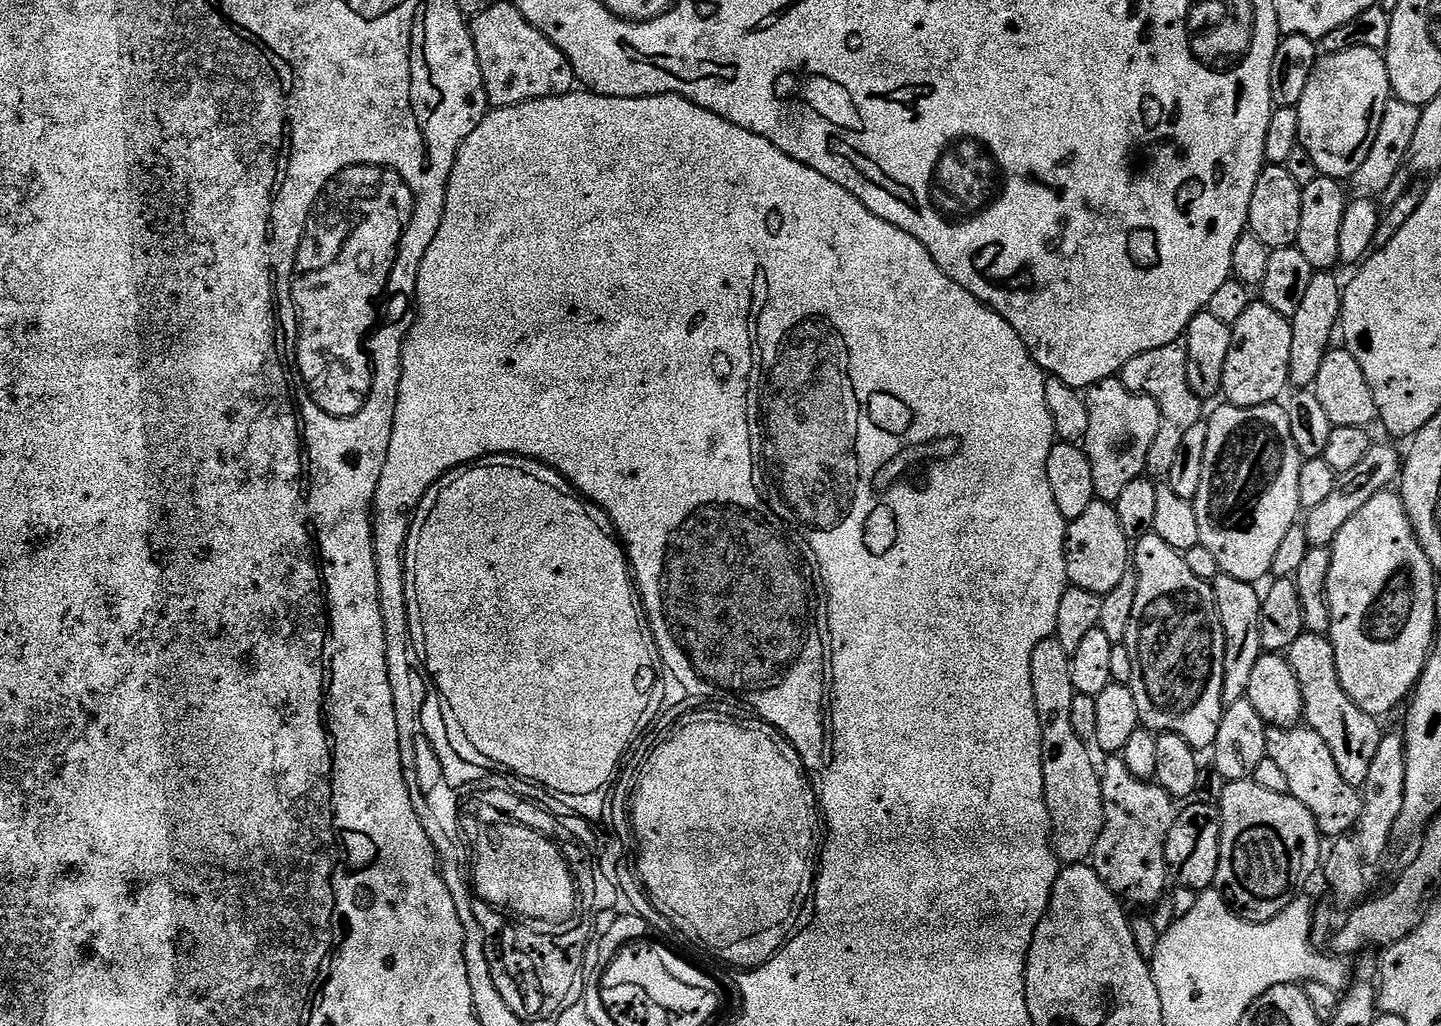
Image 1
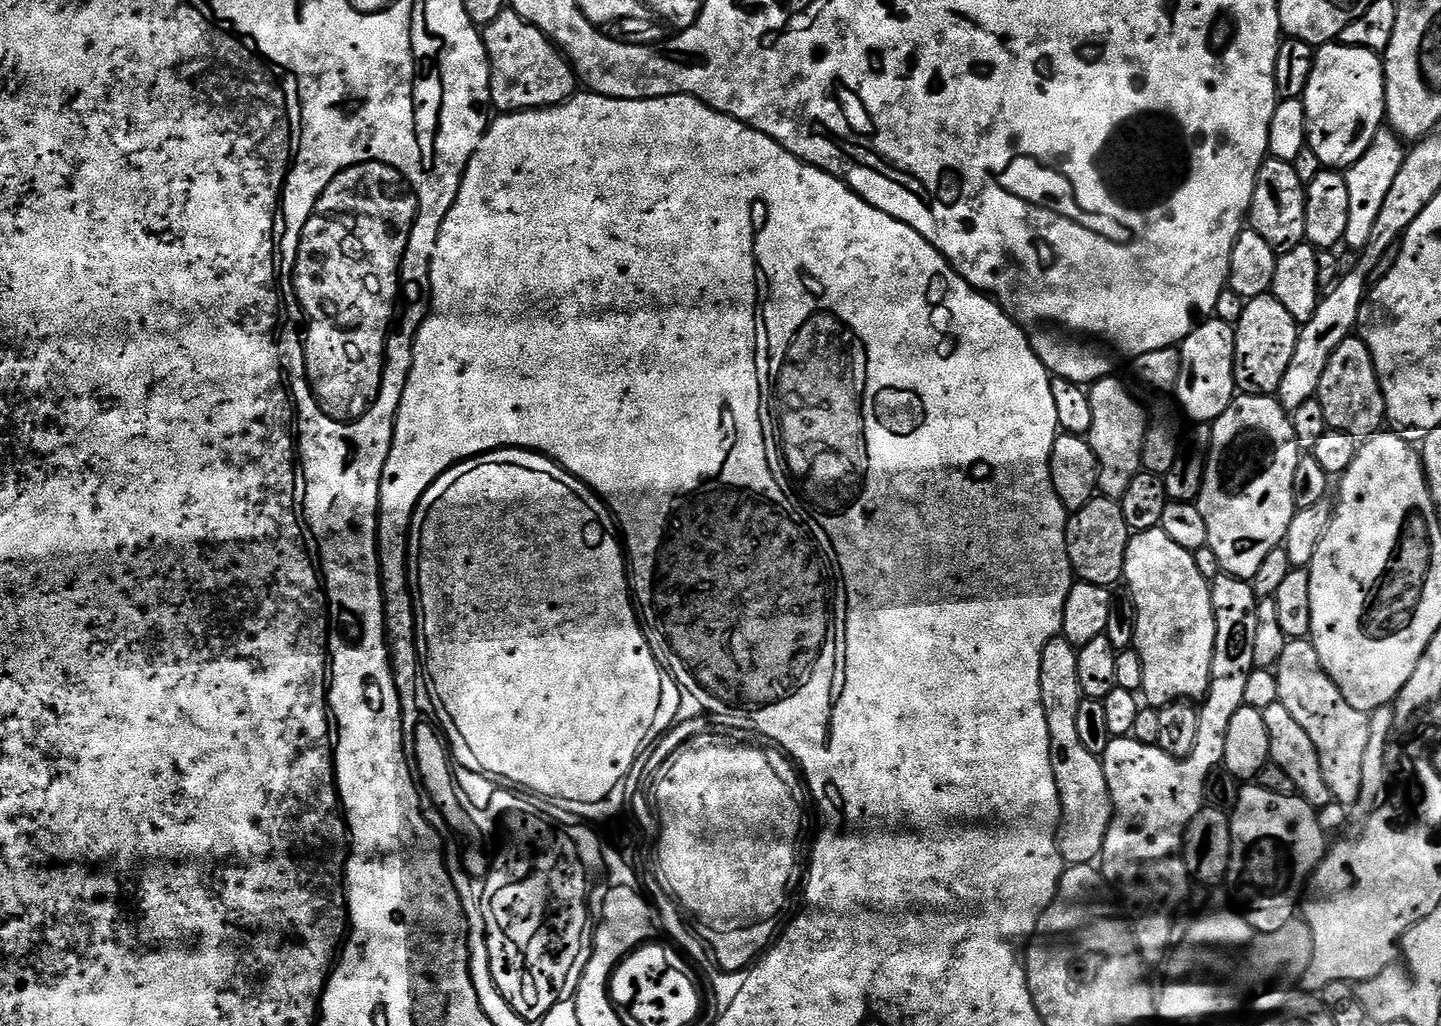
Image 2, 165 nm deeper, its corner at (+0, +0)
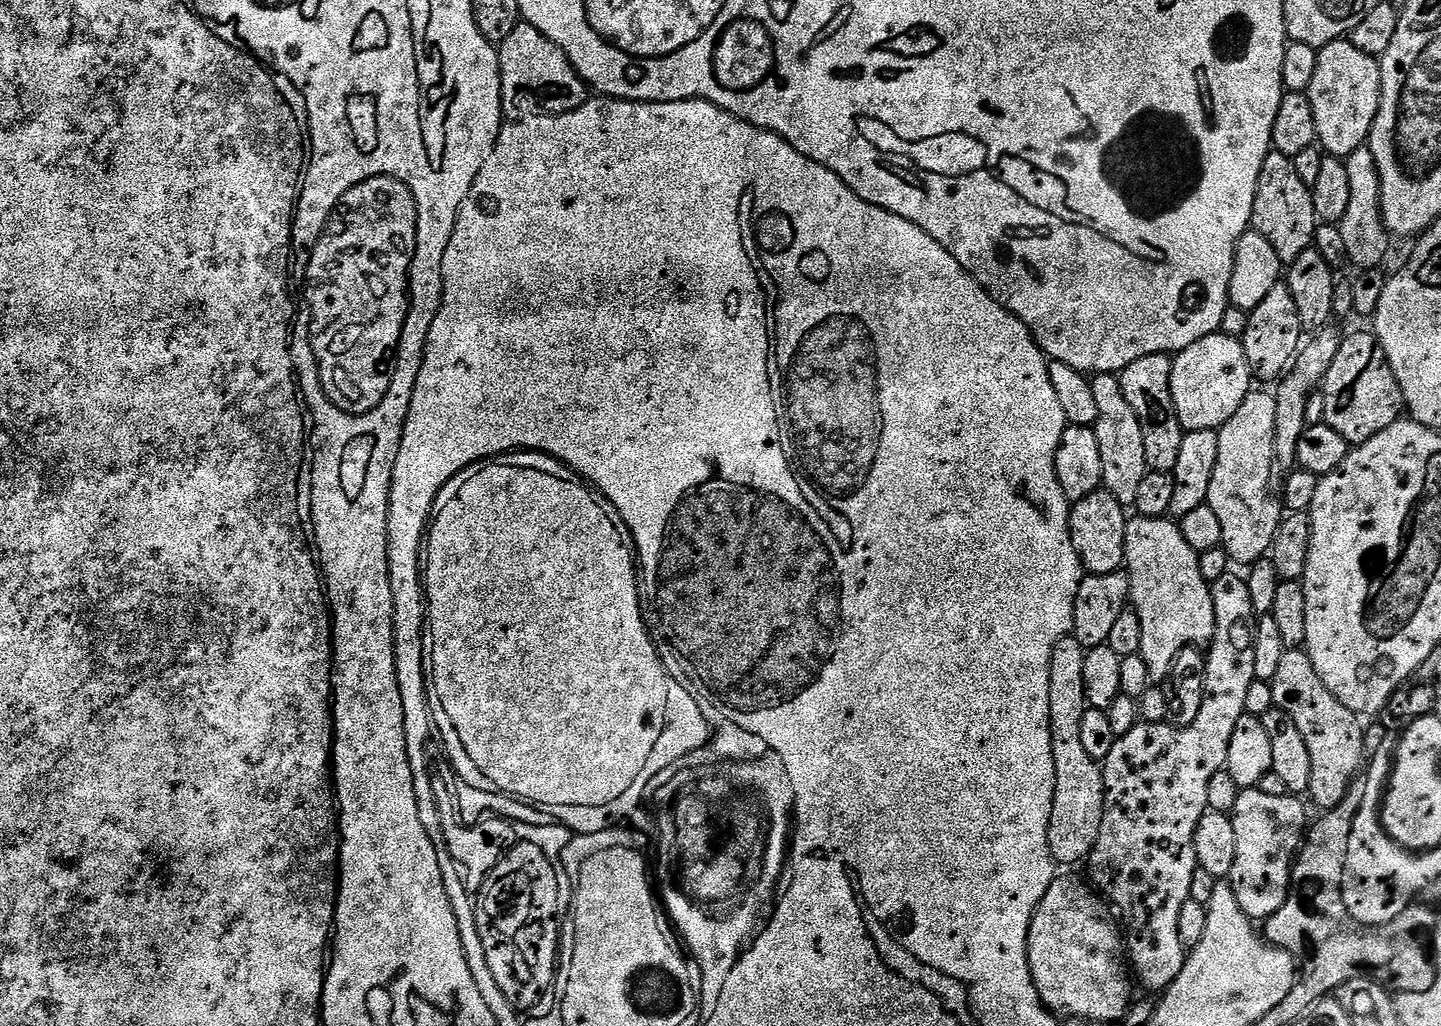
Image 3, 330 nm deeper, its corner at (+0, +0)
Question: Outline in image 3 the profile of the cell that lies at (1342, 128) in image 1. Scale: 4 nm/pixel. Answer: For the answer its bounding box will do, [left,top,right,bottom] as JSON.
[1306,38,1380,158]

